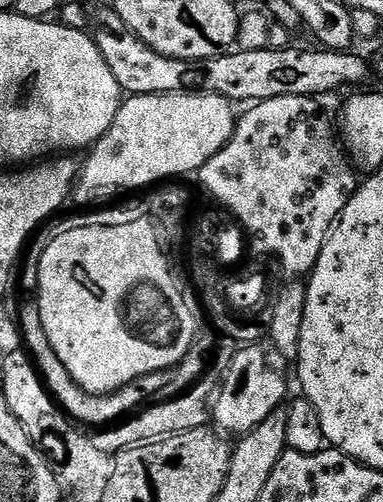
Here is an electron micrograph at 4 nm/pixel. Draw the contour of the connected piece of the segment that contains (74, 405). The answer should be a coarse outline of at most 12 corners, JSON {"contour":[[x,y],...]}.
{"contour":[[38,303],[20,310],[22,347],[72,421],[114,425],[166,386],[143,376],[108,396],[73,382],[45,334]]}

